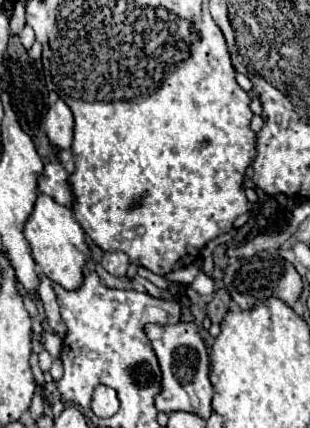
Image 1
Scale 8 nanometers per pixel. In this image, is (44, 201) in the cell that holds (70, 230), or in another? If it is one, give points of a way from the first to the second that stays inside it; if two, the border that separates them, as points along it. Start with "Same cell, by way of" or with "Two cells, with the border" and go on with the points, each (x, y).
Same cell, by way of (58, 218)

